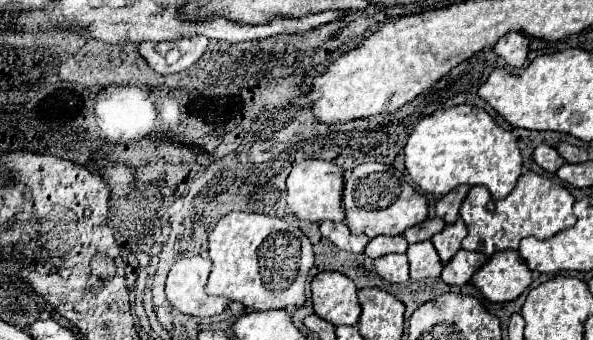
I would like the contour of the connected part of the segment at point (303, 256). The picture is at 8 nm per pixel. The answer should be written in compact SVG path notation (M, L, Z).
M229 212L209 234L209 256L213 262L207 294L225 296L241 302L251 310L279 310L287 306L303 306L307 274L313 266L313 250L309 238L295 226L249 212Z

